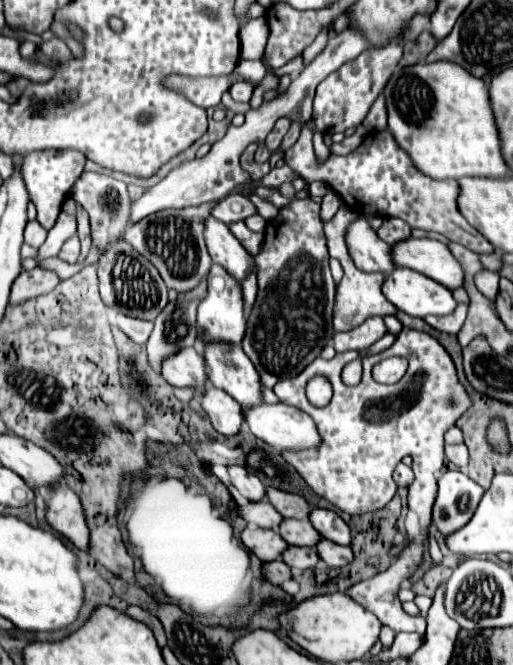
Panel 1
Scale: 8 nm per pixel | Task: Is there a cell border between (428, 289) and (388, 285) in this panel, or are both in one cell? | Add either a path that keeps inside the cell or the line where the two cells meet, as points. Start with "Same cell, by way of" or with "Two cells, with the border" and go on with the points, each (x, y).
Same cell, by way of (428, 284), (397, 290)

